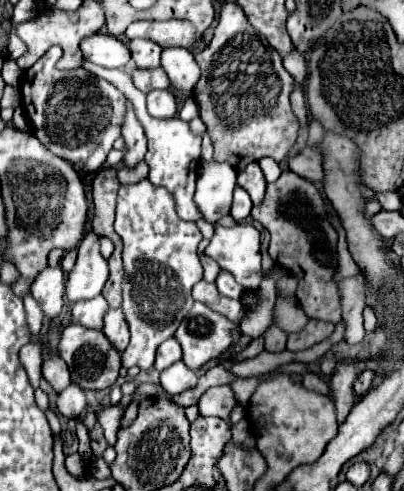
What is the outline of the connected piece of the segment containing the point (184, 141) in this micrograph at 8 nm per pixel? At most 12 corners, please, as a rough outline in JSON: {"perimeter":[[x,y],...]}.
{"perimeter":[[84,69],[134,103],[148,137],[150,183],[169,187],[178,216],[196,221],[200,139],[182,119],[154,119],[128,71]]}

